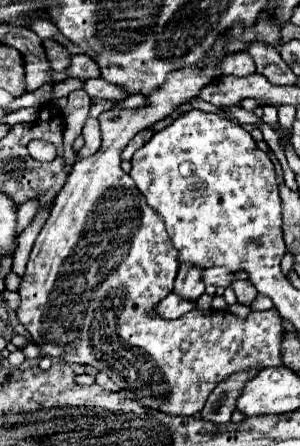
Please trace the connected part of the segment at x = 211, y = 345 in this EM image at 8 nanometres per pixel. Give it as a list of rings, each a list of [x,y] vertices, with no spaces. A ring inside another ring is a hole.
[[[234,25],[232,29],[228,29],[228,33],[224,33],[224,37],[220,37],[220,41],[216,41],[216,49],[212,49],[212,53],[208,53],[208,61],[204,61],[204,65],[194,65],[192,69],[178,69],[178,73],[172,73],[172,77],[168,77],[168,81],[164,81],[164,85],[160,89],[156,89],[156,93],[150,93],[146,97],[146,103],[138,109],[126,109],[120,105],[120,109],[110,109],[110,111],[104,111],[98,119],[100,119],[100,127],[102,127],[102,147],[98,153],[94,153],[92,157],[86,157],[86,159],[78,159],[72,167],[72,173],[64,185],[64,189],[58,193],[54,205],[52,205],[52,211],[50,211],[50,217],[46,219],[34,247],[32,247],[32,253],[30,253],[30,261],[28,261],[28,267],[26,267],[26,275],[20,283],[20,297],[22,297],[22,303],[16,311],[18,315],[18,321],[26,327],[26,331],[30,333],[32,341],[44,351],[44,355],[50,355],[50,357],[56,357],[56,359],[62,359],[66,363],[78,363],[78,365],[92,365],[96,367],[98,371],[104,371],[112,381],[116,383],[122,383],[124,389],[128,391],[134,391],[138,401],[142,401],[142,405],[146,407],[152,407],[152,409],[158,409],[162,413],[168,413],[168,415],[196,415],[198,411],[204,409],[204,401],[208,399],[208,395],[212,393],[212,389],[224,381],[228,375],[236,373],[236,371],[242,371],[242,369],[250,369],[250,367],[276,367],[276,365],[282,365],[282,357],[280,357],[280,345],[282,345],[282,337],[284,337],[284,331],[282,331],[282,319],[280,315],[276,313],[276,309],[268,309],[268,311],[252,311],[248,315],[246,321],[242,321],[240,317],[228,313],[228,311],[190,311],[186,315],[182,315],[180,319],[174,319],[174,321],[166,321],[162,317],[156,315],[156,305],[169,295],[174,287],[174,279],[176,279],[176,273],[178,273],[178,267],[180,263],[176,261],[176,249],[172,249],[172,241],[168,237],[168,231],[164,229],[164,219],[152,211],[152,207],[144,201],[144,195],[136,189],[134,181],[130,175],[126,175],[120,167],[122,163],[122,149],[130,143],[130,139],[152,127],[154,123],[166,119],[176,107],[196,99],[200,95],[200,89],[204,89],[208,83],[212,83],[214,79],[220,77],[220,63],[224,61],[224,57],[228,57],[228,53],[240,53],[240,51],[246,51],[246,47],[250,43],[256,41],[256,31],[254,27],[250,29],[244,29],[242,25]]]

